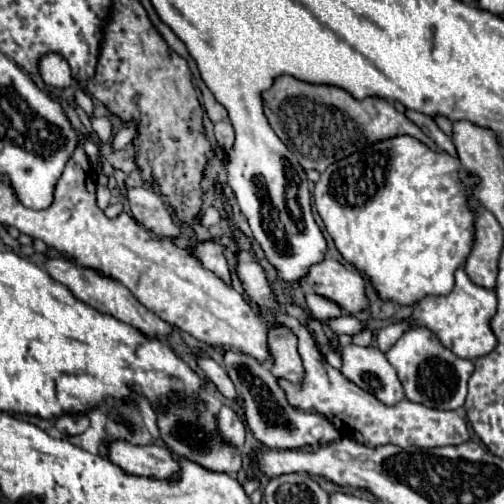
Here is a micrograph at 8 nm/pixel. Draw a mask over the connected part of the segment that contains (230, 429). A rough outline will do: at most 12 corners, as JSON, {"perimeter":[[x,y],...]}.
{"perimeter":[[230,407],[220,409],[218,423],[224,439],[244,443],[244,425]]}

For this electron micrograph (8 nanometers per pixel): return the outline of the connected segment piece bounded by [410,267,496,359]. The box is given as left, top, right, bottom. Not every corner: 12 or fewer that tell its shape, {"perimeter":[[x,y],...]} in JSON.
{"perimeter":[[462,267],[410,319],[462,359],[496,347],[496,293]]}

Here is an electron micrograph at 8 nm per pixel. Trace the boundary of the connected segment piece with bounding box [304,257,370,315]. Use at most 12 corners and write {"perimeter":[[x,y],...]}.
{"perimeter":[[324,259],[306,289],[350,315],[366,311],[366,281],[358,271]]}

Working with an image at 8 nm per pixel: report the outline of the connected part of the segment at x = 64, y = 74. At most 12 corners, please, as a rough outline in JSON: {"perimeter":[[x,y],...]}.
{"perimeter":[[46,55],[40,73],[50,87],[72,83],[68,63],[60,55]]}

